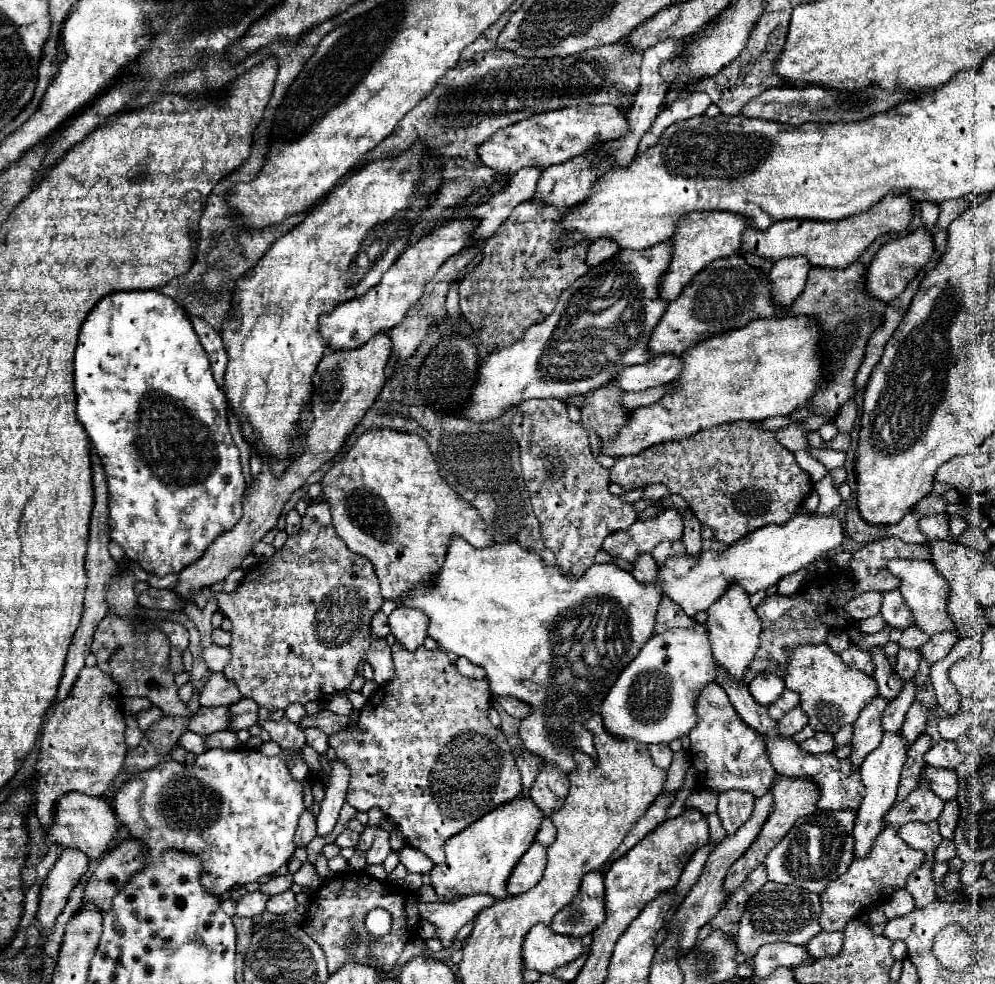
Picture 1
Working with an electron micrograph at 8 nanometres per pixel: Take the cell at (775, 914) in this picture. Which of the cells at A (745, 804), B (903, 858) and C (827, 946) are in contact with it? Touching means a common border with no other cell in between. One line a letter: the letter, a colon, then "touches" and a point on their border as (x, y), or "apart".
A: apart
B: touches (820, 913)
C: touches (812, 937)

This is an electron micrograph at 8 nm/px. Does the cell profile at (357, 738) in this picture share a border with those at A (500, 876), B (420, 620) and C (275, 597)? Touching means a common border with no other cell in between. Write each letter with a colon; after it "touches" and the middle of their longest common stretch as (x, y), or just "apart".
A: touches (471, 824)
B: touches (406, 648)
C: touches (394, 669)

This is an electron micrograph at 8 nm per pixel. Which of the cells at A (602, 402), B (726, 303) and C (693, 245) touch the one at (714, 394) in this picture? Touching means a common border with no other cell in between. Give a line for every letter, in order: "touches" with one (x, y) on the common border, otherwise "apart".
A: touches (618, 429)
B: touches (730, 330)
C: apart

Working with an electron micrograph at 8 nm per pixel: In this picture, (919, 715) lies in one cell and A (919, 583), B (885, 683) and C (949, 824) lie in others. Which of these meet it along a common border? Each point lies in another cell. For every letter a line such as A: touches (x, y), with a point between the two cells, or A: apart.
A: apart
B: apart
C: apart

